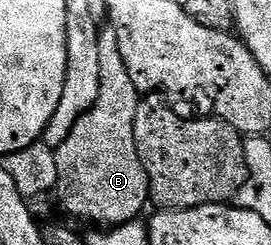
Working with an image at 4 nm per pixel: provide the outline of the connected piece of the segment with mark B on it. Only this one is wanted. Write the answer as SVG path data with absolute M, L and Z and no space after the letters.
M110 28L99 31L99 63L101 64L101 88L93 108L85 112L73 124L73 132L65 136L60 146L54 147L57 166L57 182L54 193L59 194L59 202L75 218L83 222L96 222L96 227L110 228L126 222L134 222L140 217L151 196L151 181L137 156L137 144L133 136L133 120L137 116L137 104L141 97L139 89L129 80L129 68L121 60L121 48L117 44L117 32Z

